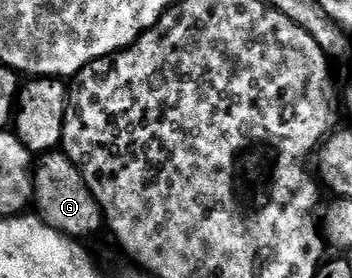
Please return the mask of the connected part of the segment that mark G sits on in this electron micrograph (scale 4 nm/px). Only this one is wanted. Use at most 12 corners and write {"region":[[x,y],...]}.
{"region":[[63,151],[41,155],[38,215],[65,236],[96,236],[106,221]]}

